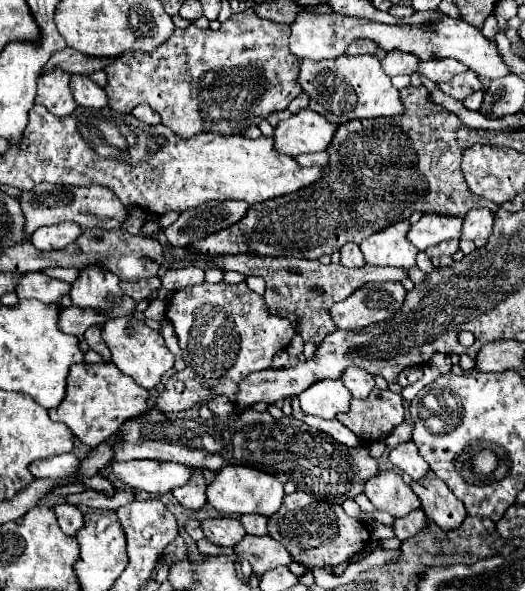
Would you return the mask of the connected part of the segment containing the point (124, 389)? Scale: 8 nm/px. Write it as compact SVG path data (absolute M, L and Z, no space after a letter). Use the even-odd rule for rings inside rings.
M78 363L72 365L68 375L66 397L56 409L48 409L52 421L62 421L88 447L96 447L106 441L112 433L120 429L124 421L144 413L148 401L148 391L136 385L128 375L120 373L114 363Z

